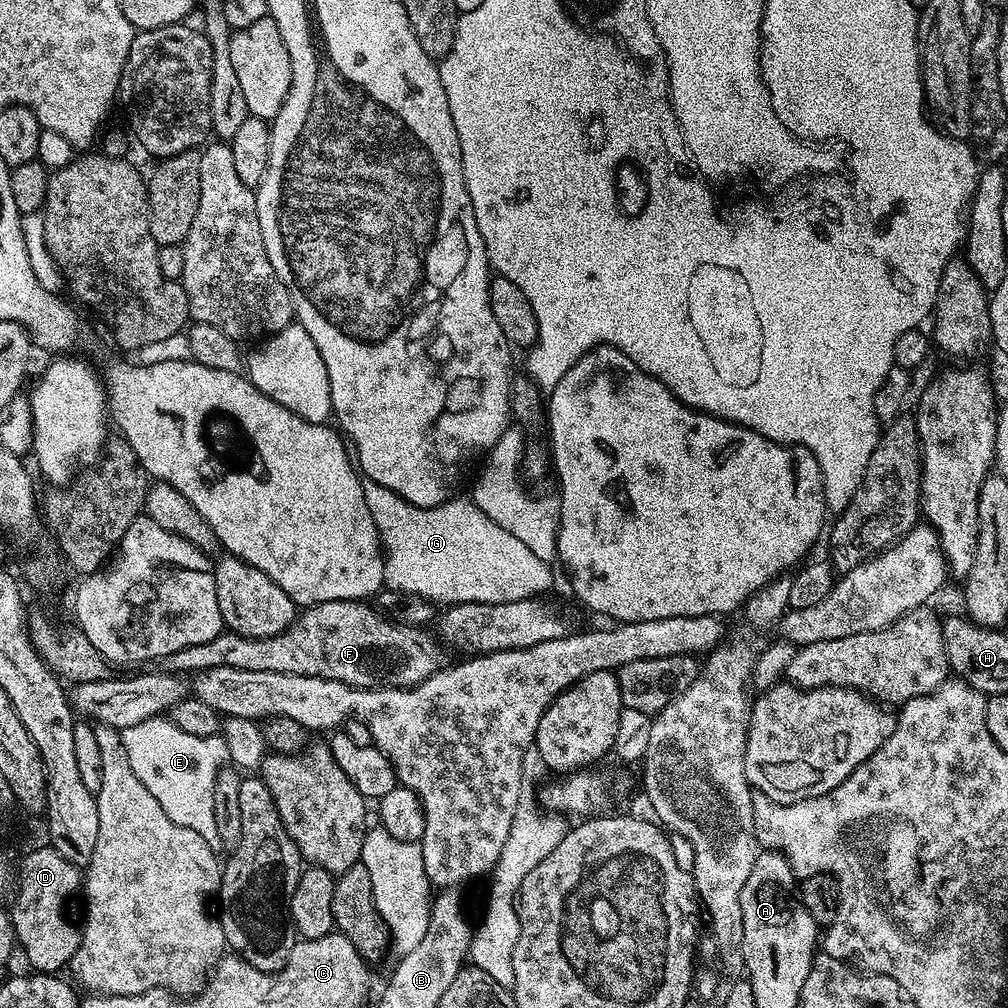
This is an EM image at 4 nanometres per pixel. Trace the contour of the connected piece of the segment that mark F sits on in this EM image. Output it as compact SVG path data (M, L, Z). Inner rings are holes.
M335 600L314 604L305 607L287 630L270 638L250 638L224 630L210 642L191 644L189 648L159 657L155 661L154 668L157 672L195 674L204 672L207 668L226 666L238 670L262 670L263 672L317 676L349 684L351 688L412 688L430 679L442 664L440 652L436 649L435 638L430 633L423 632L423 627L413 626L411 623L392 624L376 613L370 605L371 603L362 600Z

